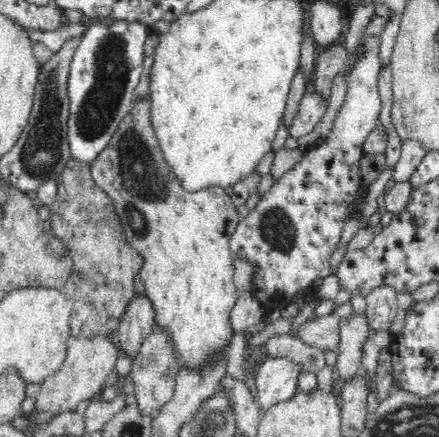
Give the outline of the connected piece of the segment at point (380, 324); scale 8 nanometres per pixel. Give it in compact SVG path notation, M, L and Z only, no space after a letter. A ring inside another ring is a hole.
M378 284L364 295L366 299L365 317L370 330L374 332L390 330L398 314L397 296L398 291L389 284Z

